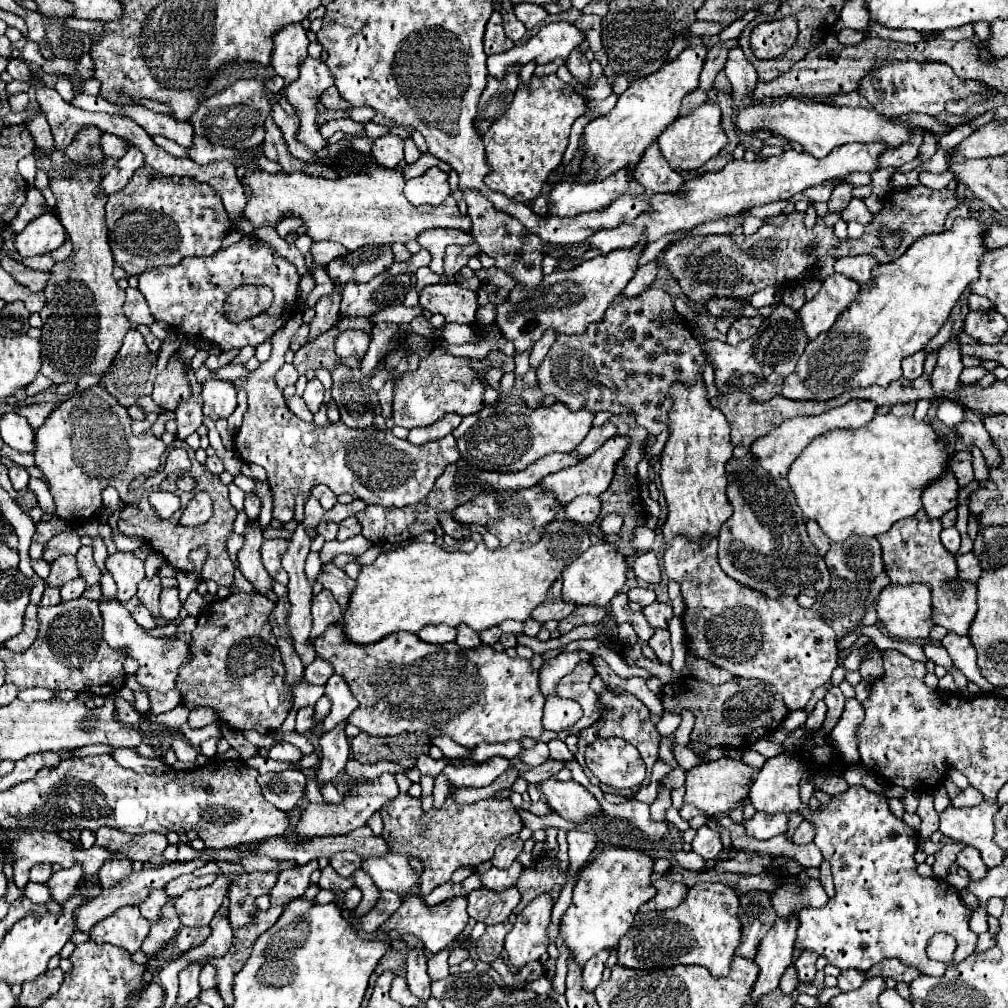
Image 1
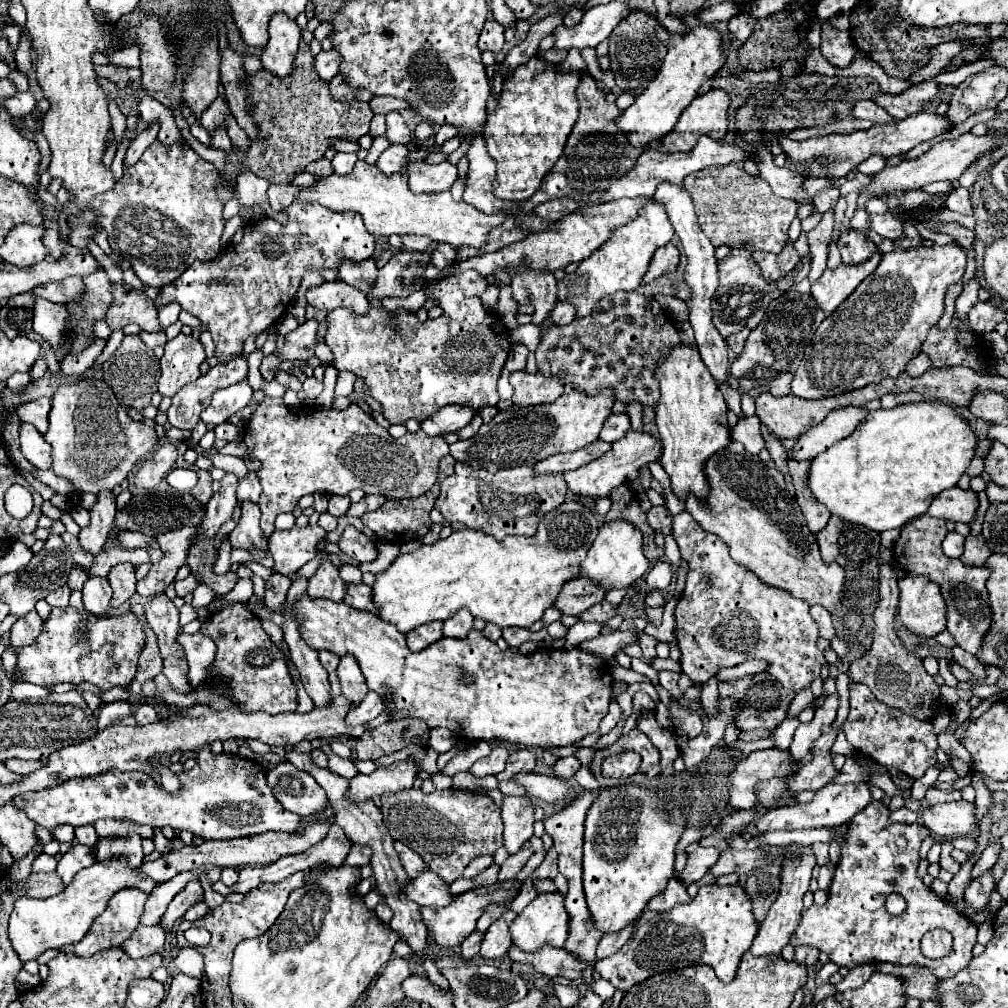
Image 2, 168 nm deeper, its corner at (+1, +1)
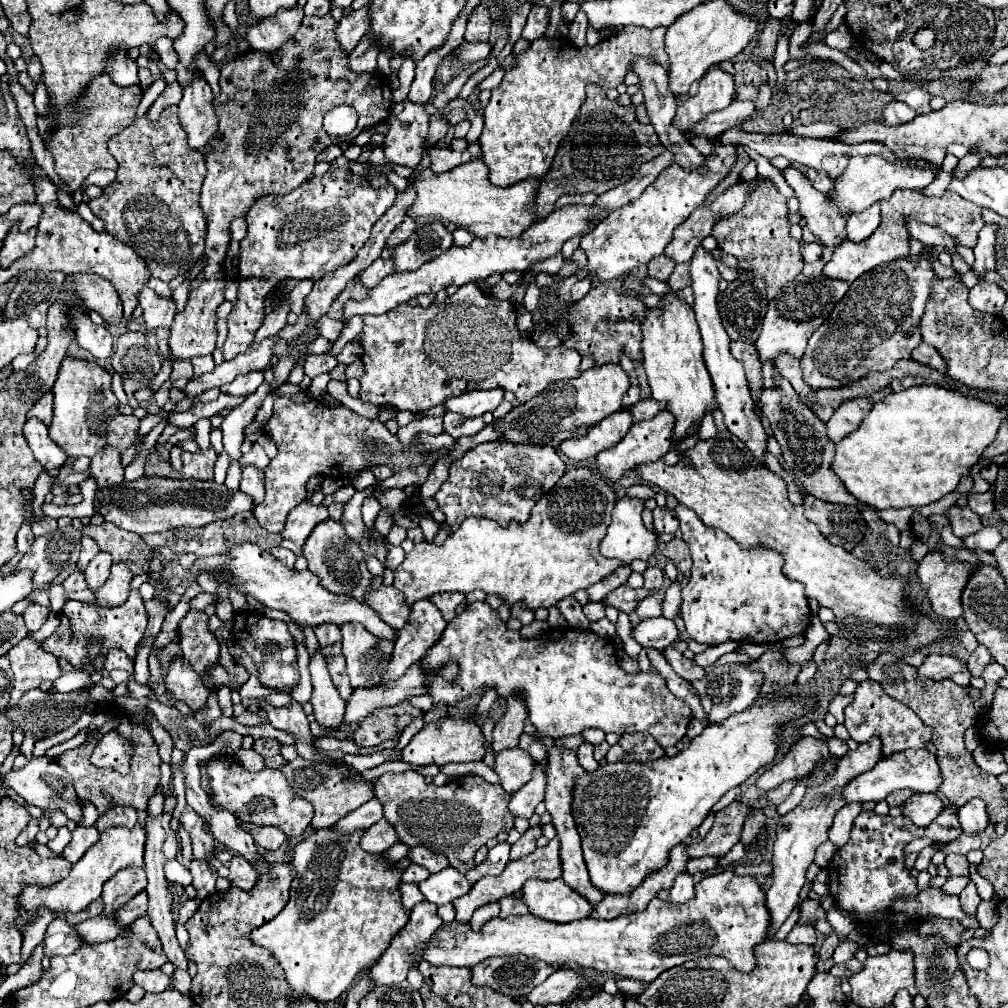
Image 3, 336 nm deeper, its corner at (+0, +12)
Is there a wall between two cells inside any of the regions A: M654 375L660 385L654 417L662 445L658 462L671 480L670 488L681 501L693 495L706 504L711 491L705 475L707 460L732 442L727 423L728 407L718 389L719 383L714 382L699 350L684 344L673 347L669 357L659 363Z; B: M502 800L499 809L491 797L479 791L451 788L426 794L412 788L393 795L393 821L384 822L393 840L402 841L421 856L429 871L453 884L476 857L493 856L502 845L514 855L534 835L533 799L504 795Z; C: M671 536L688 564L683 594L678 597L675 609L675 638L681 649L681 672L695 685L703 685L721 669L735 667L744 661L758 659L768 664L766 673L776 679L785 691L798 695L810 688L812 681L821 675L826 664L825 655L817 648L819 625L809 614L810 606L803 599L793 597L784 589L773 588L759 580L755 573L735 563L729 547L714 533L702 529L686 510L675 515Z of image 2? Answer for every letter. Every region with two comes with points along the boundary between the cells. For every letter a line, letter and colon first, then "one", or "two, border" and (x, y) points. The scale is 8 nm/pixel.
A: one
B: two, border (500, 809), (503, 826), (501, 835), (504, 844)
C: one

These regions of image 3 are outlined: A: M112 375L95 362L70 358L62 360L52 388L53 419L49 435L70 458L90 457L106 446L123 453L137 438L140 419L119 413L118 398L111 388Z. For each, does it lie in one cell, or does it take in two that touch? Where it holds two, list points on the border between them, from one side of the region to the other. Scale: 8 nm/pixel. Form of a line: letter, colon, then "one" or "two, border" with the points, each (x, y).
A: one

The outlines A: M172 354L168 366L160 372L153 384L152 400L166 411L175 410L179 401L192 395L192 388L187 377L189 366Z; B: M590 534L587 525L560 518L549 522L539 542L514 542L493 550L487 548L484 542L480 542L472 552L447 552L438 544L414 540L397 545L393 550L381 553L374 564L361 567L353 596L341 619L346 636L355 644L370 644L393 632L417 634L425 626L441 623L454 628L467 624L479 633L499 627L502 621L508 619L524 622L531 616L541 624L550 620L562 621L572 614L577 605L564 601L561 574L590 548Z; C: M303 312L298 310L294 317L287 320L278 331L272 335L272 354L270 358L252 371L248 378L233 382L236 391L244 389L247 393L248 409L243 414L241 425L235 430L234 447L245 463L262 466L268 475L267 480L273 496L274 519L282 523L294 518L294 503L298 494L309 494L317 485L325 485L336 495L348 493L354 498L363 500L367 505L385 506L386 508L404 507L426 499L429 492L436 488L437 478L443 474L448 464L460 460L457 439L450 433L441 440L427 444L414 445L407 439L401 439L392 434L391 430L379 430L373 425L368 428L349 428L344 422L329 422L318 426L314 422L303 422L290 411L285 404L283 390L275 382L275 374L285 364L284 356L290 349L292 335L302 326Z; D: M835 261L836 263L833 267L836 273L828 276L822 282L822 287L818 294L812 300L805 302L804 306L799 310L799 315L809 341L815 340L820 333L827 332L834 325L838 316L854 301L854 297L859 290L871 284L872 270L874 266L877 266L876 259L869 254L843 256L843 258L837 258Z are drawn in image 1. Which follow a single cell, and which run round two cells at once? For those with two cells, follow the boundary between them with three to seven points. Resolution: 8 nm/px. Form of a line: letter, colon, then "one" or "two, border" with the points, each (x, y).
A: one
B: two, border (560, 578), (547, 590), (546, 598), (531, 612), (531, 615)
C: one
D: two, border (836, 273), (843, 273), (851, 277), (861, 287)

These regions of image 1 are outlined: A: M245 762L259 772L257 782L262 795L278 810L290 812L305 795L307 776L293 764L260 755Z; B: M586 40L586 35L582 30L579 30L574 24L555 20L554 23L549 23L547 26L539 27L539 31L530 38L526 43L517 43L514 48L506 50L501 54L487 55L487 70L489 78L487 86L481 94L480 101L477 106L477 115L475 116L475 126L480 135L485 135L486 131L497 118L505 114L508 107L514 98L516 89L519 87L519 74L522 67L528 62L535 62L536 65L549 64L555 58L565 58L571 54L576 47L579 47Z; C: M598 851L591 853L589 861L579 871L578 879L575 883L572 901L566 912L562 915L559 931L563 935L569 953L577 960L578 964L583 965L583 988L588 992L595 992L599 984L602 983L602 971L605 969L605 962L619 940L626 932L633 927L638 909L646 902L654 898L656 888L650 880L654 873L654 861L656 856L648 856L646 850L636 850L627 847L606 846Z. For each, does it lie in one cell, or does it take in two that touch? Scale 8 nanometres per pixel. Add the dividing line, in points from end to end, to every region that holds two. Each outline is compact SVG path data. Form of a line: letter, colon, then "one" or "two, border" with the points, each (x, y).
A: two, border (293, 767), (271, 770), (259, 775)
B: two, border (522, 66), (513, 63), (500, 78), (492, 75), (489, 76)
C: two, border (614, 948), (607, 947), (599, 951), (583, 965)

